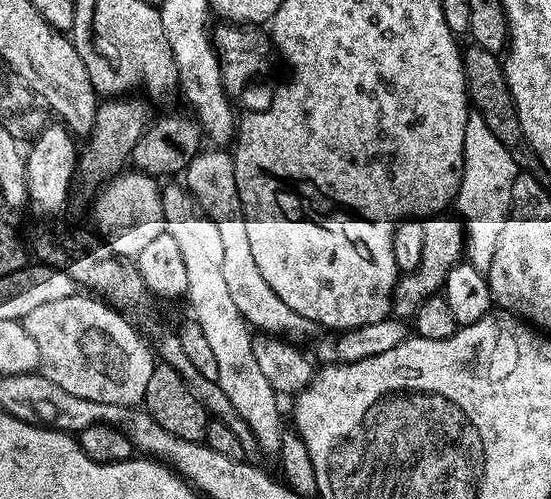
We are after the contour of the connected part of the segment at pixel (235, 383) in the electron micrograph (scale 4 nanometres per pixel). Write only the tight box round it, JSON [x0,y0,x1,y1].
[161,184,283,455]

